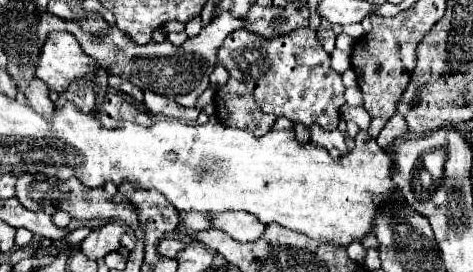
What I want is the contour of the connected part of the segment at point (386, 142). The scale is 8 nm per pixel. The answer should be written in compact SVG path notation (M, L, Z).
M395 114L395 116L385 124L385 128L381 130L381 134L379 134L377 142L383 146L383 150L389 150L389 148L391 148L391 144L393 144L393 140L395 140L395 138L405 136L405 132L407 132L405 118L403 118L401 114Z

